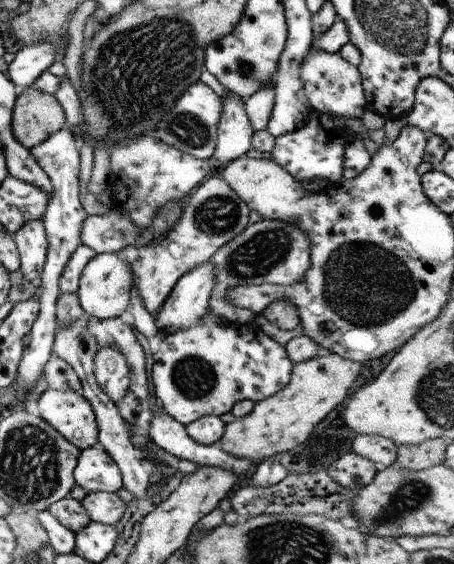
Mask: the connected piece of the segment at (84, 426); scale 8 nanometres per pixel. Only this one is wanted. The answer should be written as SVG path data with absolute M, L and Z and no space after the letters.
M48 388L39 395L36 405L37 415L79 450L92 448L97 443L96 413L83 394L76 390Z

